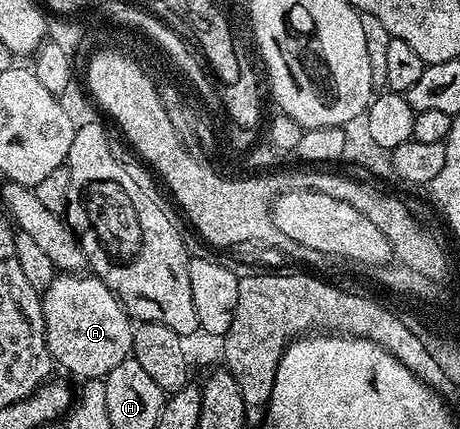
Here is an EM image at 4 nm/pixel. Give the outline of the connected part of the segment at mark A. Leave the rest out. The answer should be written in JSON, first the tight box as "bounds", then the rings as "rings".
{"bounds":[41,273,135,380],"rings":[[[58,273],[55,274],[52,285],[41,292],[42,296],[42,313],[44,315],[44,329],[46,330],[46,344],[48,345],[48,353],[54,358],[55,364],[59,368],[63,367],[66,371],[71,371],[74,375],[79,375],[79,380],[88,379],[105,380],[108,373],[112,373],[112,369],[116,369],[116,365],[120,365],[120,361],[131,358],[134,349],[134,329],[135,324],[132,322],[130,315],[123,309],[122,303],[112,293],[112,289],[108,289],[108,285],[104,285],[104,281],[100,281],[97,275],[93,273]]]}

